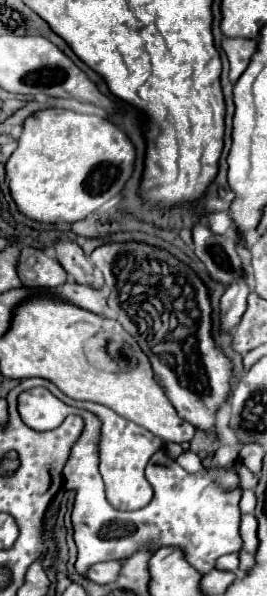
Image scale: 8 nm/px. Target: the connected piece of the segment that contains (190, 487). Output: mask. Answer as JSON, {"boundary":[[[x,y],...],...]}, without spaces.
{"boundary":[[[35,387],[19,395],[19,415],[23,421],[35,429],[51,431],[63,423],[67,413],[75,413],[85,421],[81,437],[73,445],[73,455],[63,467],[63,484],[75,493],[73,503],[73,529],[77,545],[77,563],[75,569],[79,575],[87,571],[93,563],[101,561],[123,561],[135,555],[141,549],[157,551],[161,547],[179,547],[185,551],[185,561],[201,575],[209,573],[215,567],[215,559],[225,553],[237,553],[241,549],[239,539],[239,479],[233,469],[209,467],[201,473],[187,473],[175,459],[165,453],[161,447],[151,461],[147,463],[147,481],[151,483],[155,495],[151,503],[139,511],[117,511],[105,499],[103,479],[99,475],[98,442],[101,422],[93,413],[85,409],[75,409],[53,397],[45,387]]]}

